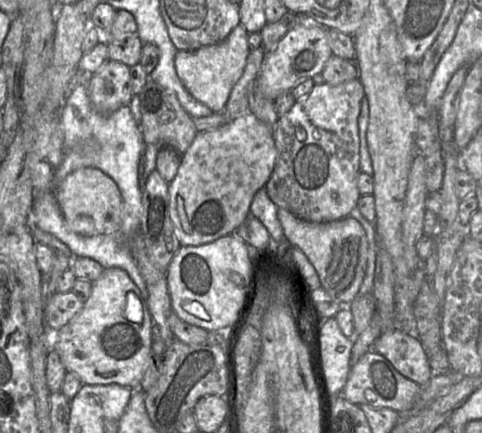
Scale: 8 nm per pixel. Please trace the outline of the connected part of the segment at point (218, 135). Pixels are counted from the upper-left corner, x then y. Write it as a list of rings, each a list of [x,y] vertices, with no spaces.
[[[252,112],[215,130],[198,132],[181,156],[178,172],[169,183],[169,213],[180,244],[200,246],[235,232],[250,214],[255,194],[268,182],[275,167],[276,156],[273,127],[260,121]]]

